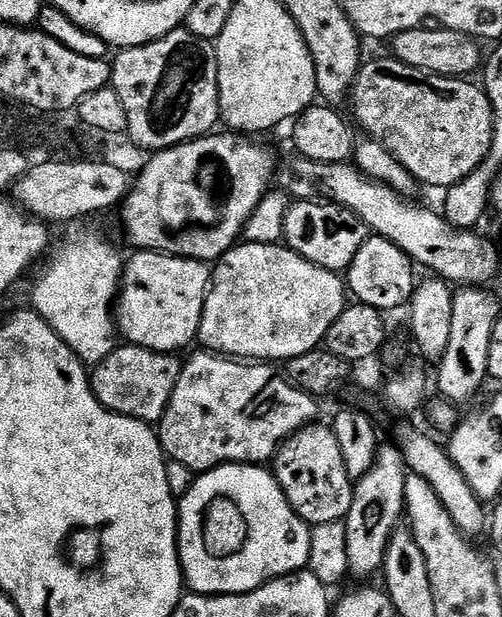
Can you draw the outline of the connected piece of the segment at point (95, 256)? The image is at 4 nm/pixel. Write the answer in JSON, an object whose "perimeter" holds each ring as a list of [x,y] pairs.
{"perimeter":[[[75,226],[63,249],[35,284],[30,307],[54,330],[84,365],[100,364],[117,347],[117,316],[113,309],[123,279],[125,256],[95,228]]]}

